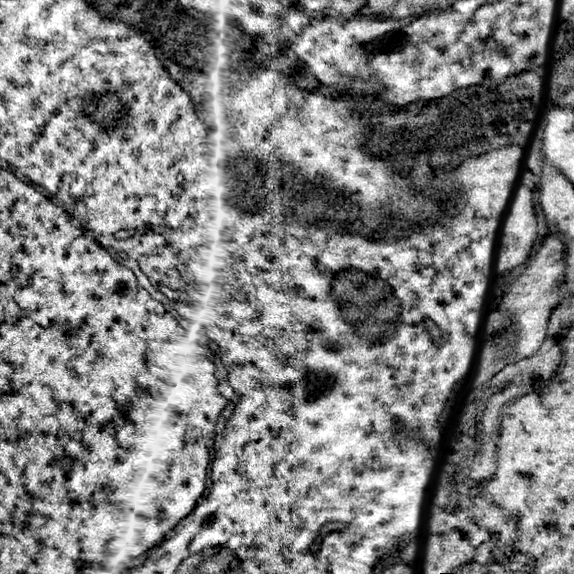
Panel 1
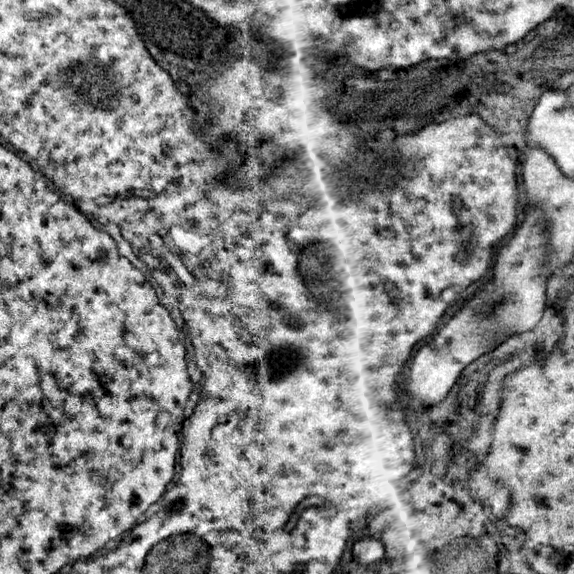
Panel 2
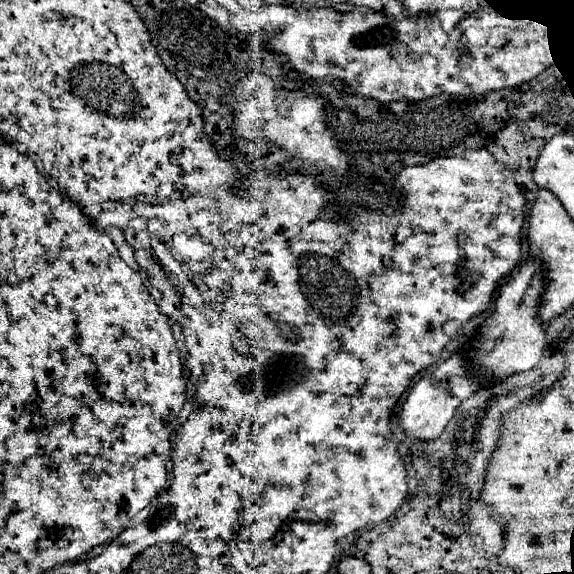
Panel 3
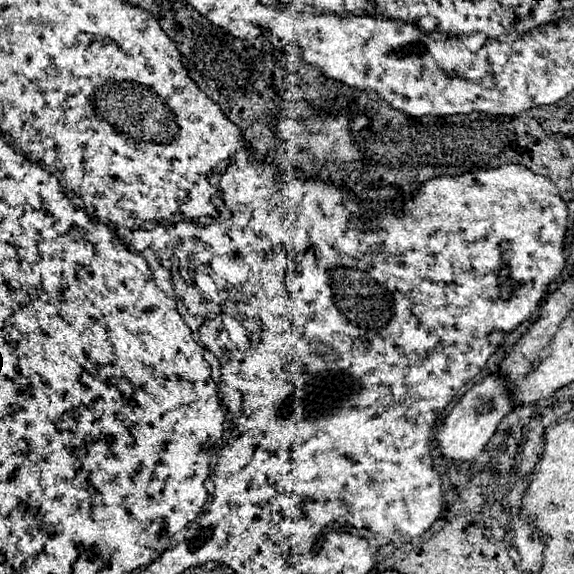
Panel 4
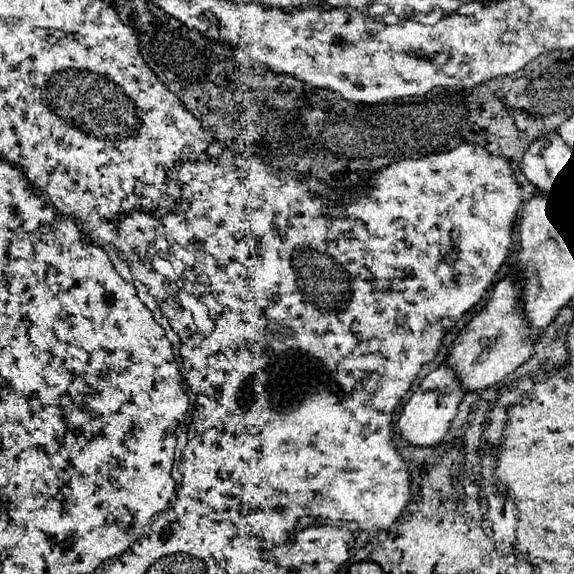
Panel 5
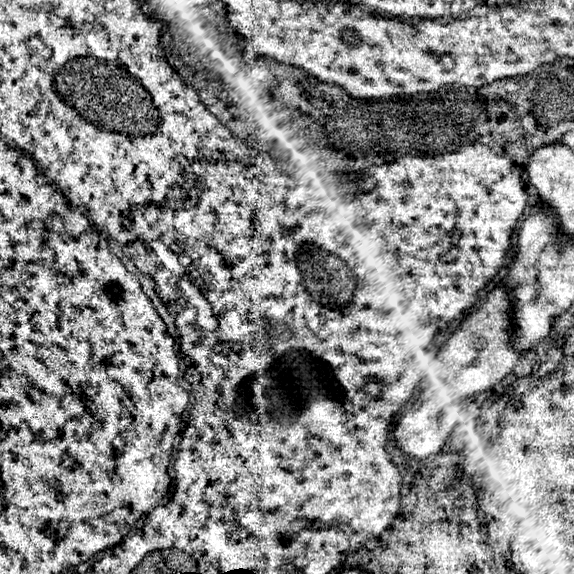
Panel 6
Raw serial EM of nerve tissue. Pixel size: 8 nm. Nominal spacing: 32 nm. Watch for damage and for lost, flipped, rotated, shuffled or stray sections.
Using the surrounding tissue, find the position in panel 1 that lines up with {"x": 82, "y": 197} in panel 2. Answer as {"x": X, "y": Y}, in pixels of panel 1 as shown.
{"x": 102, "y": 232}

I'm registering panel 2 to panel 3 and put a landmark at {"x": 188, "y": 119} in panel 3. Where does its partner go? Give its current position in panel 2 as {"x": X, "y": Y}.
{"x": 180, "y": 111}

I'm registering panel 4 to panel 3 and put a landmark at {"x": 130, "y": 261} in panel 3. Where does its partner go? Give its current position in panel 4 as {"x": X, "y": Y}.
{"x": 166, "y": 285}

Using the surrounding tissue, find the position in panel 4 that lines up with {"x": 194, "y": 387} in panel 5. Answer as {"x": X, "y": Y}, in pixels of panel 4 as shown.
{"x": 230, "y": 407}

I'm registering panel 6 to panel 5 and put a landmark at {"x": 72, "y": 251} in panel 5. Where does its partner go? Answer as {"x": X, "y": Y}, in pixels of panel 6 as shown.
{"x": 79, "y": 241}

